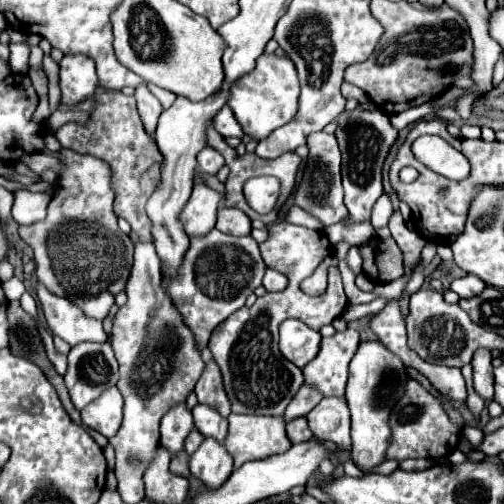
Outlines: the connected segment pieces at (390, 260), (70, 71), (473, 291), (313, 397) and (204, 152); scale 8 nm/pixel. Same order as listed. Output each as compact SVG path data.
M371 237L359 245L363 257L363 273L373 283L389 283L405 275L405 261L399 245L393 237Z
M65 55L59 63L61 103L73 105L95 93L99 81L95 77L95 63L83 55Z
M463 277L463 279L455 279L451 283L451 289L461 297L461 299L469 299L469 297L477 297L479 293L483 293L487 285L483 285L483 281L479 281L479 277Z
M303 383L303 387L297 391L297 395L291 399L289 407L285 409L285 419L291 421L291 419L295 419L295 417L307 415L321 399L323 399L321 391L317 391L313 385Z
M203 147L203 149L199 151L199 155L197 155L197 165L199 165L199 169L201 169L203 173L207 173L207 175L217 175L217 171L219 171L225 163L223 163L223 157L221 157L215 149Z

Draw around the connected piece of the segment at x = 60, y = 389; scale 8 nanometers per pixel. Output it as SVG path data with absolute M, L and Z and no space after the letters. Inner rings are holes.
M11 301L9 303L9 309L7 309L7 315L9 315L9 349L15 353L15 355L21 355L21 357L27 357L29 361L33 361L35 365L41 367L41 371L47 375L47 379L53 383L65 411L69 413L69 417L77 423L77 425L83 425L81 417L79 417L79 411L75 409L75 405L71 403L69 399L69 393L67 393L67 387L65 387L65 381L63 377L53 369L51 361L47 359L45 355L45 349L43 349L43 343L41 343L41 337L37 333L37 327L35 327L35 321L23 311L21 303L19 301Z

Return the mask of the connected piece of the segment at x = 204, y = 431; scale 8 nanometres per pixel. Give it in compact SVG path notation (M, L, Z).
M195 405L193 407L193 419L195 427L205 437L215 437L219 443L227 437L227 419L219 417L219 413L207 405Z

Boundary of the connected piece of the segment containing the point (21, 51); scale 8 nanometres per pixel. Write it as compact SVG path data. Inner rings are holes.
M11 43L9 49L11 49L11 59L9 59L11 71L27 75L29 73L29 65L27 65L27 61L29 61L29 45L27 43Z

